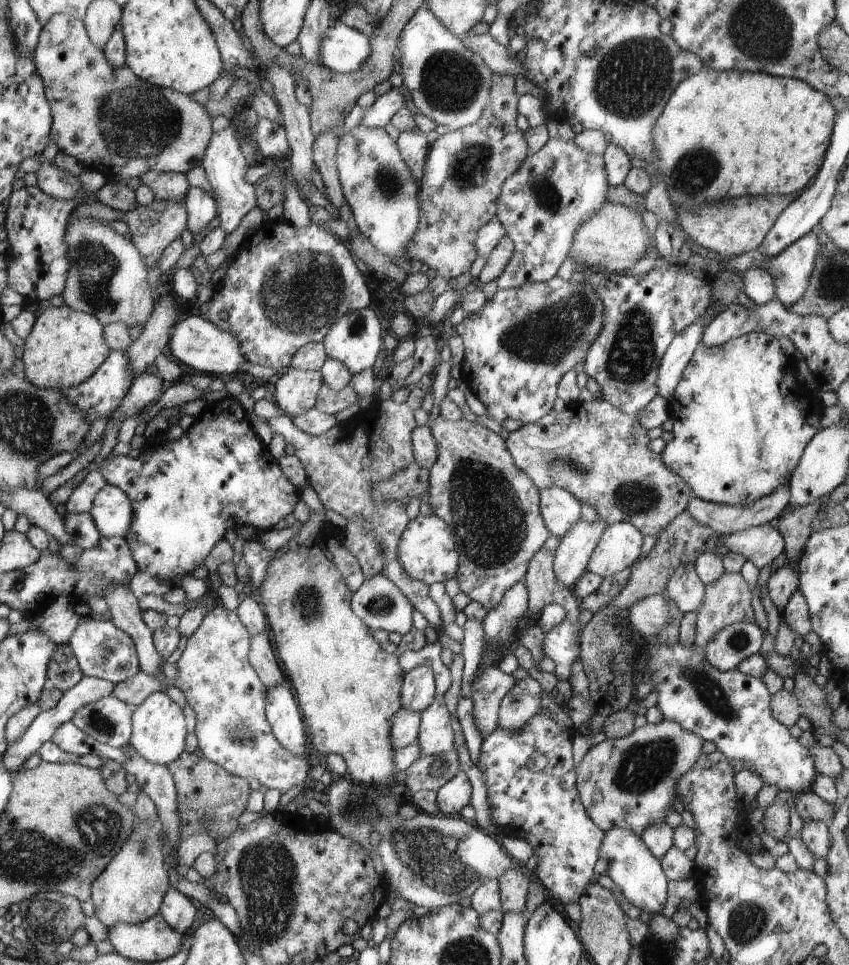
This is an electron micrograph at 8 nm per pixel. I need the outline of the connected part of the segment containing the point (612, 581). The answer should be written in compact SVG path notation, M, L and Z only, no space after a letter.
M631 567L625 568L616 574L604 577L596 592L580 600L582 610L590 610L593 614L607 607L615 596L625 587L631 575Z

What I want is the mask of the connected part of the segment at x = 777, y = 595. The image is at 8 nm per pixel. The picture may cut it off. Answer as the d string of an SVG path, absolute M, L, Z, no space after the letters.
M787 563L772 572L767 588L772 602L782 612L794 592L799 590L799 570L794 563Z

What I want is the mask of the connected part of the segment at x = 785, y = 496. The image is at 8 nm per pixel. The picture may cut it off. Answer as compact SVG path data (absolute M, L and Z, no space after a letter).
M779 486L771 495L760 497L757 501L742 505L723 505L702 500L698 497L690 497L685 510L699 525L710 527L719 535L729 535L738 531L745 531L747 528L758 525L770 524L774 518L779 518L782 511L789 504L789 486Z

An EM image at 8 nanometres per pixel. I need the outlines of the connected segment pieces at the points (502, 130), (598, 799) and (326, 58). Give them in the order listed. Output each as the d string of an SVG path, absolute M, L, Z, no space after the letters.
M493 73L489 99L485 109L477 121L471 125L448 131L440 135L438 139L427 148L423 177L419 182L419 209L421 212L418 228L406 247L408 260L418 260L426 264L432 270L436 270L438 276L446 280L452 280L456 276L470 272L472 262L478 256L475 247L475 238L478 230L492 221L497 213L497 200L501 193L505 180L512 176L518 167L529 155L524 133L516 124L518 96L514 85L515 76L506 73Z
M665 718L658 723L647 723L634 729L628 736L619 739L606 739L593 747L577 764L577 791L588 816L604 832L614 827L629 828L636 834L648 826L665 822L667 811L678 798L675 789L678 779L694 766L702 754L702 737L684 730L679 724Z
M332 23L325 32L319 50L321 64L337 73L358 70L372 51L372 41L365 33L344 23Z

